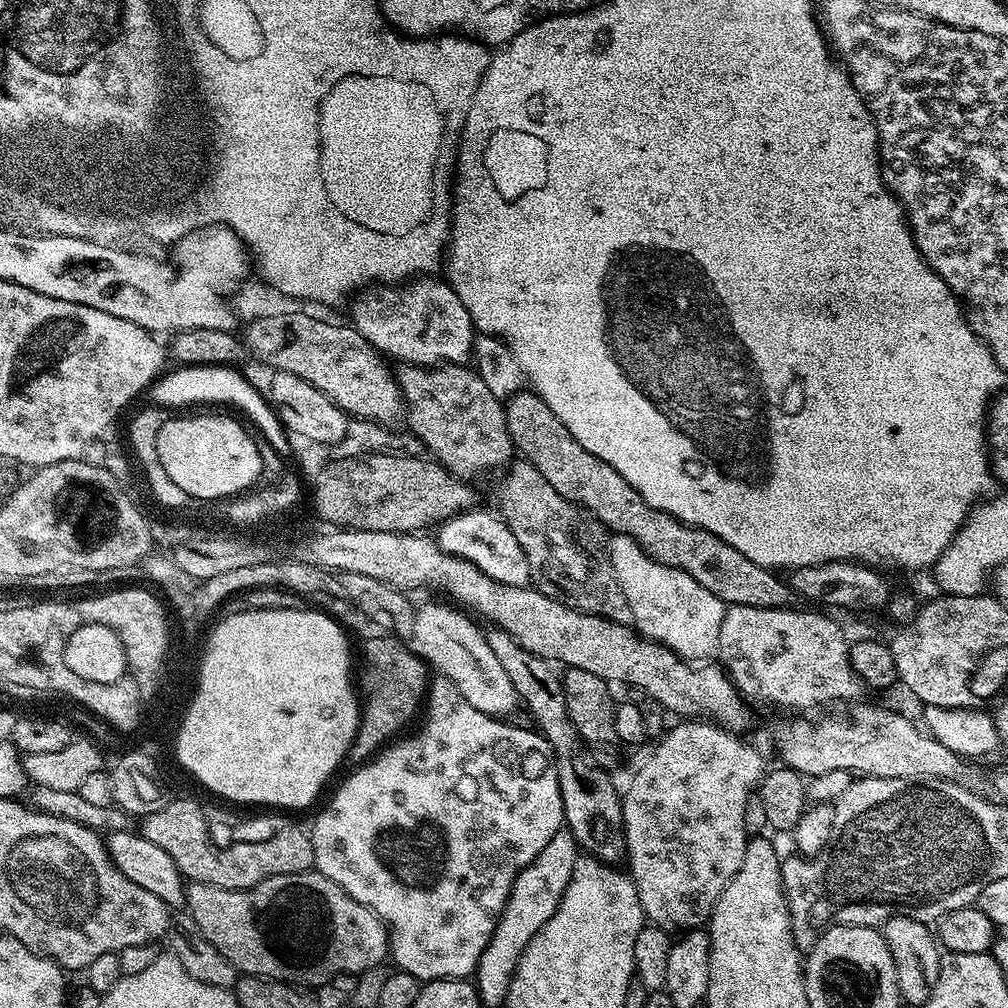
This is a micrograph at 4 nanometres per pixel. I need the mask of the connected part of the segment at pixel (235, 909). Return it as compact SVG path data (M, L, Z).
M315 870L295 872L294 874L278 874L249 888L215 888L209 884L189 883L184 889L184 903L188 915L194 918L198 930L202 930L206 942L210 942L210 946L214 946L214 950L218 950L218 954L222 954L222 958L226 958L226 962L230 962L236 968L237 973L246 976L263 976L265 980L280 980L283 984L299 986L304 990L317 990L316 988L322 987L323 984L324 987L331 985L334 977L343 972L359 974L368 972L372 968L379 968L390 956L388 926L384 923L384 919L374 910L362 906L362 902L350 898L350 894L346 894L346 890L342 890L342 886L338 886L338 882L330 882L330 878L326 878L322 873Z

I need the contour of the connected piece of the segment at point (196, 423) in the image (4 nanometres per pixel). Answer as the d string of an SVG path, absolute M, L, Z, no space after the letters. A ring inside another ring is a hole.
M180 416L177 420L174 418L168 418L164 425L158 430L157 436L157 450L159 461L162 464L163 469L170 476L170 481L174 482L178 486L179 490L184 490L188 497L193 501L196 500L210 500L209 502L223 501L225 498L236 497L241 493L247 493L252 487L251 484L261 479L264 470L264 461L259 457L259 447L256 444L253 433L252 435L239 424L232 416Z

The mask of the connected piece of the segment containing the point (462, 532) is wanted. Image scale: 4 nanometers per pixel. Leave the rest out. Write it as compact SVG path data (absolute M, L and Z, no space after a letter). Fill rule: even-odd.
M473 510L461 512L439 525L438 543L443 552L470 562L482 570L494 582L502 582L506 586L525 586L530 580L530 566L526 562L526 554L522 546L518 546L518 538L510 530L510 526L499 515L491 516L488 512Z

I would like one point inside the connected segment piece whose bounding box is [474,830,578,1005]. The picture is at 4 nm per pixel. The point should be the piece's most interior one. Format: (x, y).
(539, 887)

